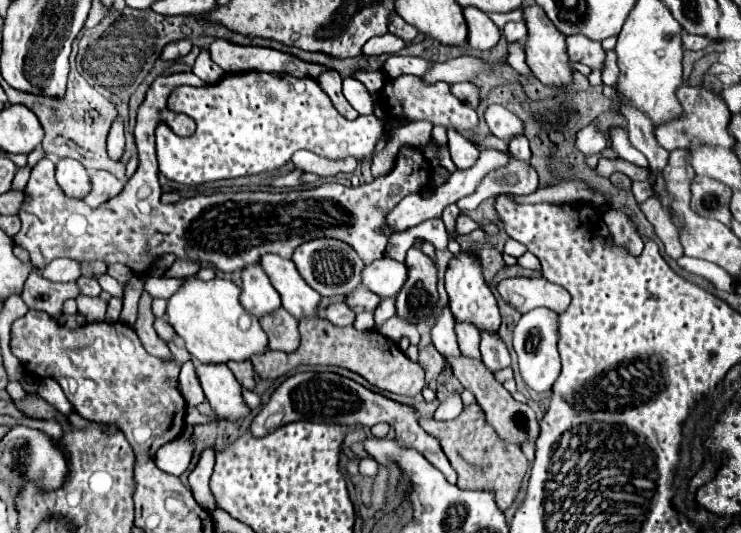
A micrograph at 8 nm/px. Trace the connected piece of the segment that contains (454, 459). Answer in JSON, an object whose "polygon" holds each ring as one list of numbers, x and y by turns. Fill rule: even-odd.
{"polygon":[[478,402,464,406,462,414,454,420,438,422,434,418,420,418,418,422,428,434,432,434,440,442,444,454,448,456,450,464,458,472,460,488,466,488,466,490,492,488,500,510,506,510,512,506,512,502,520,490,520,482,528,470,528,460,522,454,518,444,500,440,496,430,486,422,484,410,480,408]]}

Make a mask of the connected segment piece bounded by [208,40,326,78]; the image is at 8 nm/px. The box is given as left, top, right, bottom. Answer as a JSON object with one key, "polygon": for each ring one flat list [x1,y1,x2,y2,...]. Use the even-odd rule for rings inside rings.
{"polygon":[[214,40,208,48,210,58,224,72,284,72,290,76,320,76,326,72,320,64,302,62,290,54,258,48,258,46,236,46,226,40]]}

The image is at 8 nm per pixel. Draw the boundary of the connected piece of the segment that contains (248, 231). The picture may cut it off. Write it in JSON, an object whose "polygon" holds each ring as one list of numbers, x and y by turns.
{"polygon":[[194,72,158,76,152,82,146,92,146,100,138,108,134,128,140,166,126,182,124,190,100,208,90,208,84,200,74,200,60,192,60,186,54,180,54,164,46,158,34,168,26,165,17,170,12,190,23,190,28,182,28,202,20,210,22,230,14,236,14,242,30,252,30,260,36,268,44,268,54,258,72,258,76,262,120,262,134,274,148,274,156,258,172,252,176,258,210,262,222,272,234,272,248,264,260,262,264,254,290,258,294,248,314,238,338,238,350,244,364,264,384,256,388,236,392,234,384,224,386,214,404,196,420,192,426,184,430,184,432,168,418,148,400,148,396,166,388,176,358,188,346,188,338,182,324,182,318,188,300,192,218,192,210,196,198,194,175,204,163,204,154,130,156,124,168,124,174,134,191,136,196,129,194,120,184,114,170,112,166,102,174,88,198,88,200,84,210,82,200,80]]}

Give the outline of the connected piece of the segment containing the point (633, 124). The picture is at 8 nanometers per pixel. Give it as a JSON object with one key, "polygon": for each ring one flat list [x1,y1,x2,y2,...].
{"polygon":[[626,104,626,108,622,108,622,114,628,120,628,138,630,138,632,146,648,158,652,172,662,172,668,162,668,150,664,150,656,142,654,128,652,128,648,116,638,112,636,108,628,108,628,104]]}

